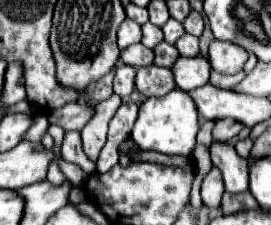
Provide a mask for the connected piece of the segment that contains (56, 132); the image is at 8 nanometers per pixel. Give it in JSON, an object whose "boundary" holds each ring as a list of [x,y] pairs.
{"boundary":[[[50,124],[48,128],[48,133],[54,139],[53,152],[60,157],[60,147],[65,135],[65,131],[58,125]]]}

